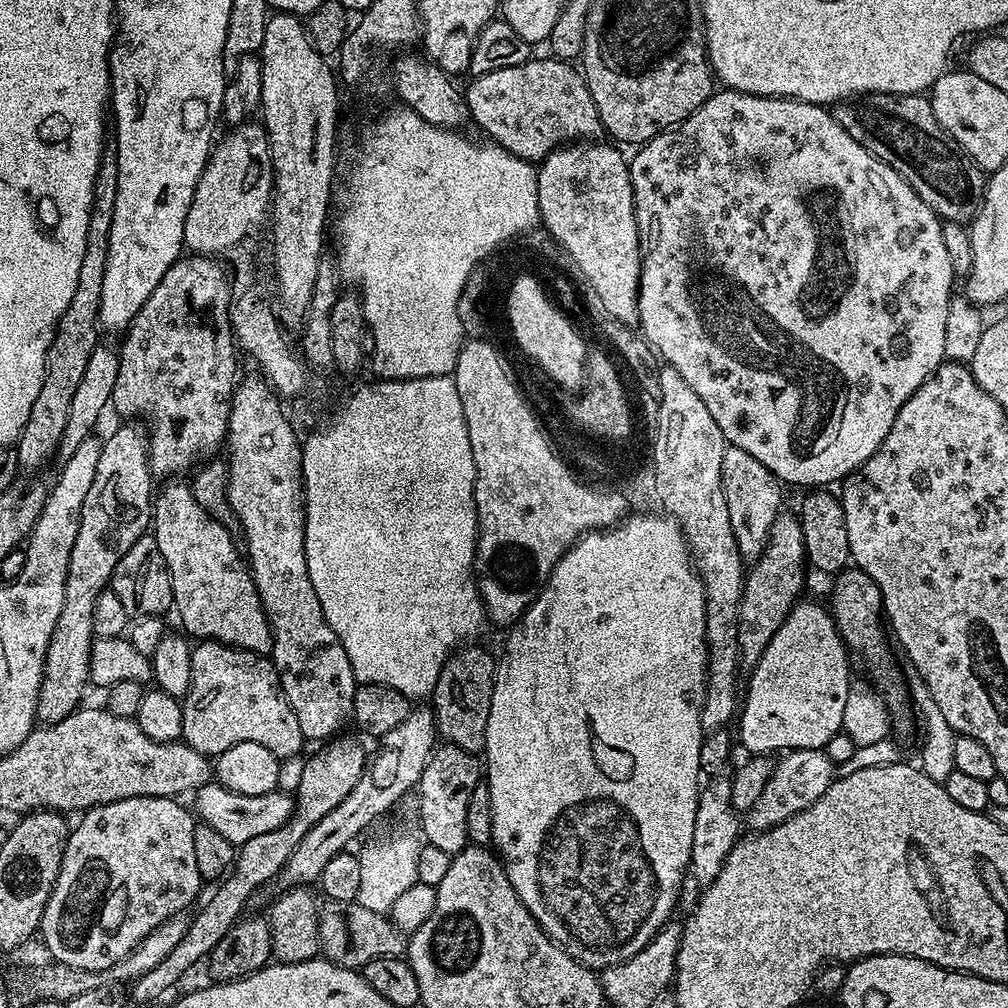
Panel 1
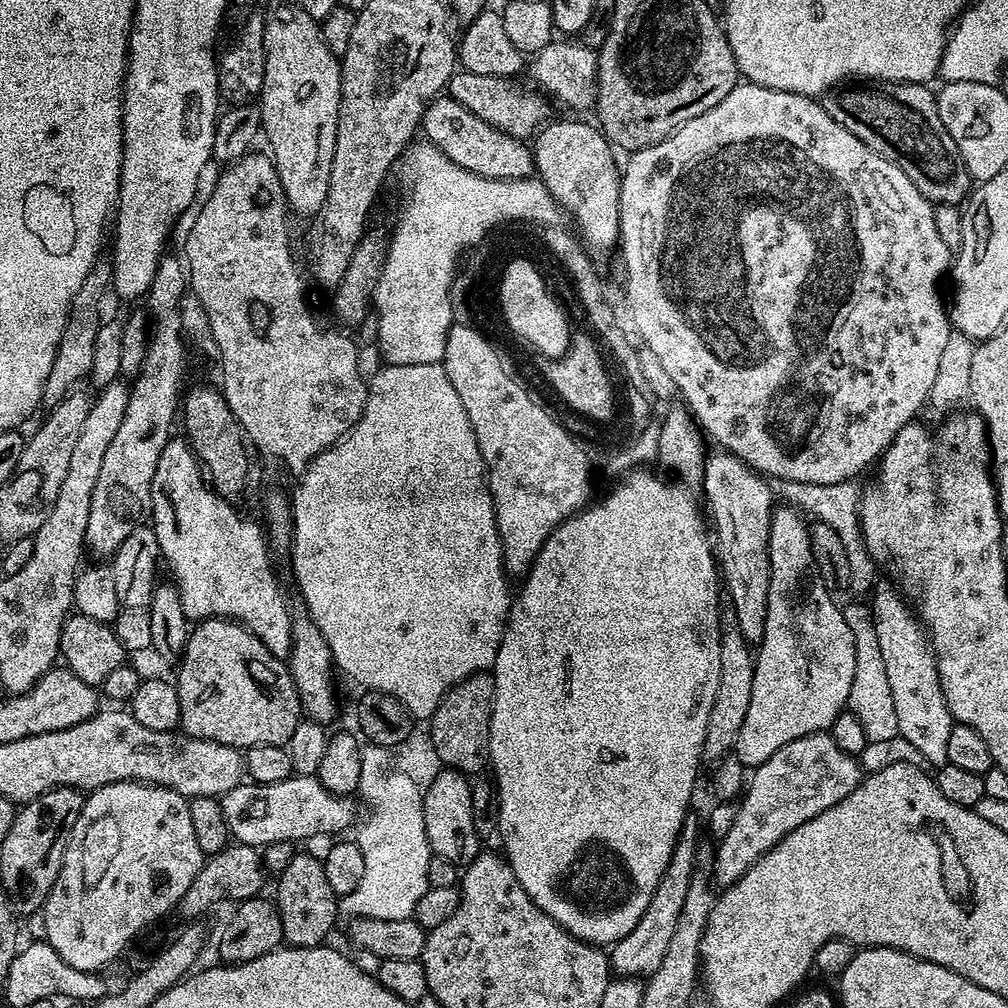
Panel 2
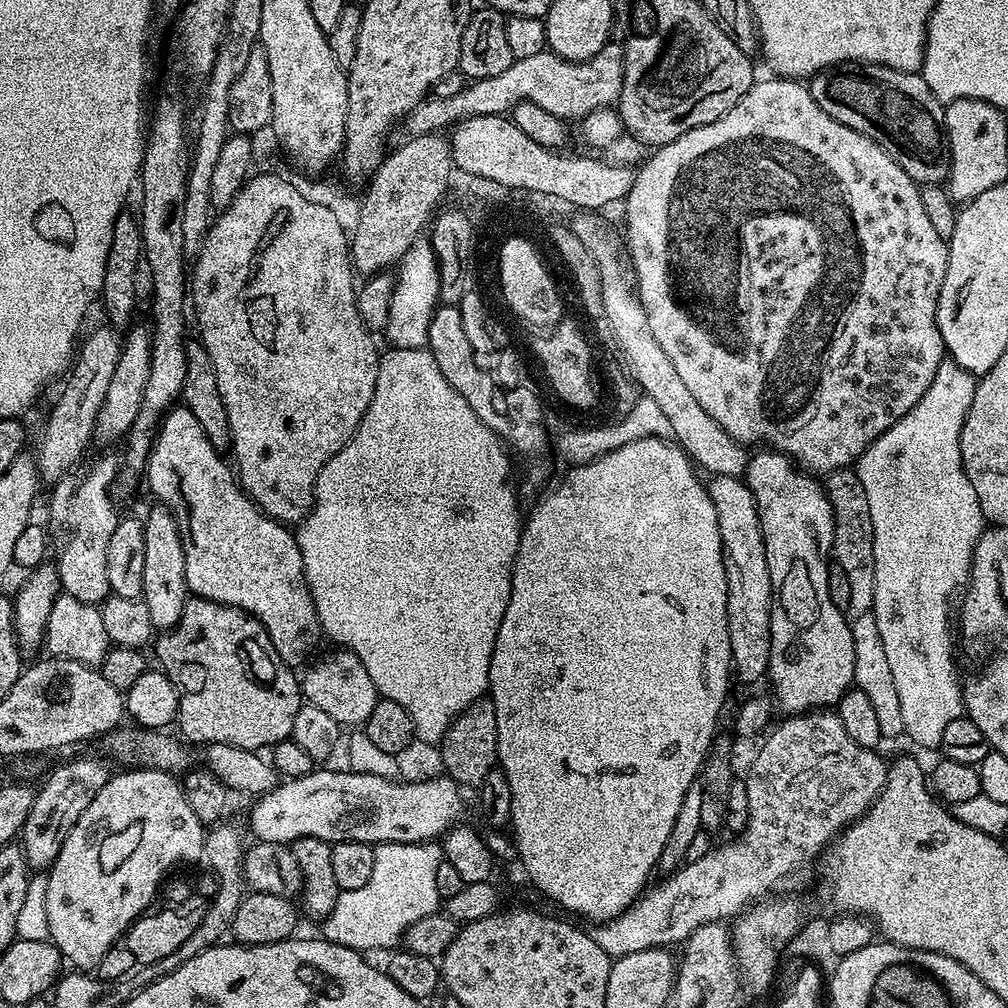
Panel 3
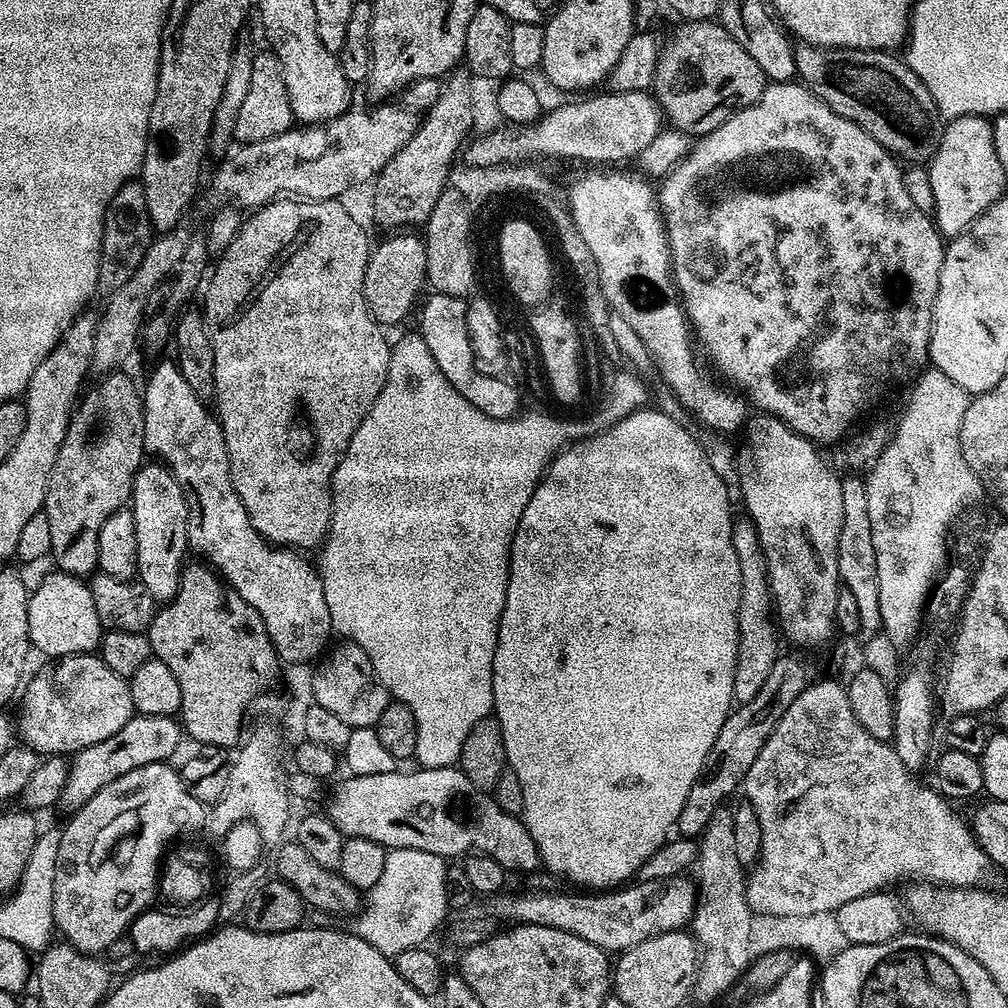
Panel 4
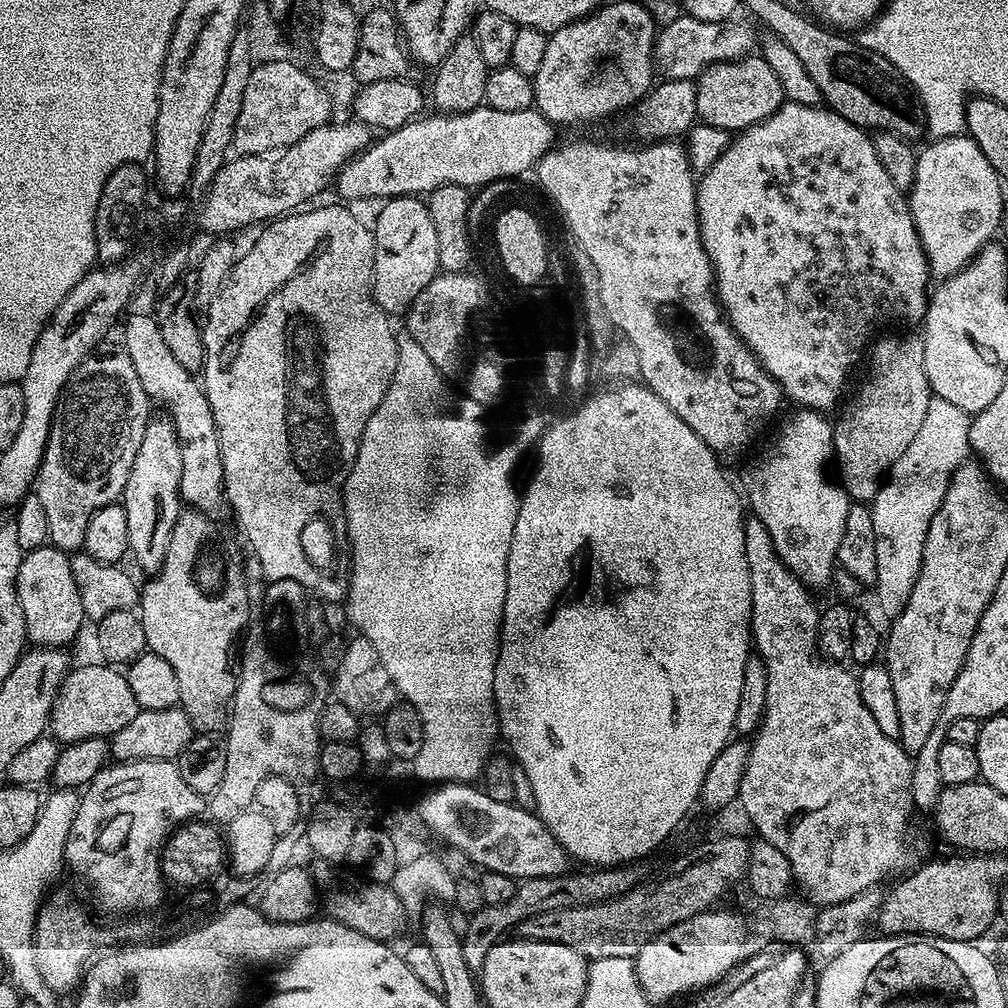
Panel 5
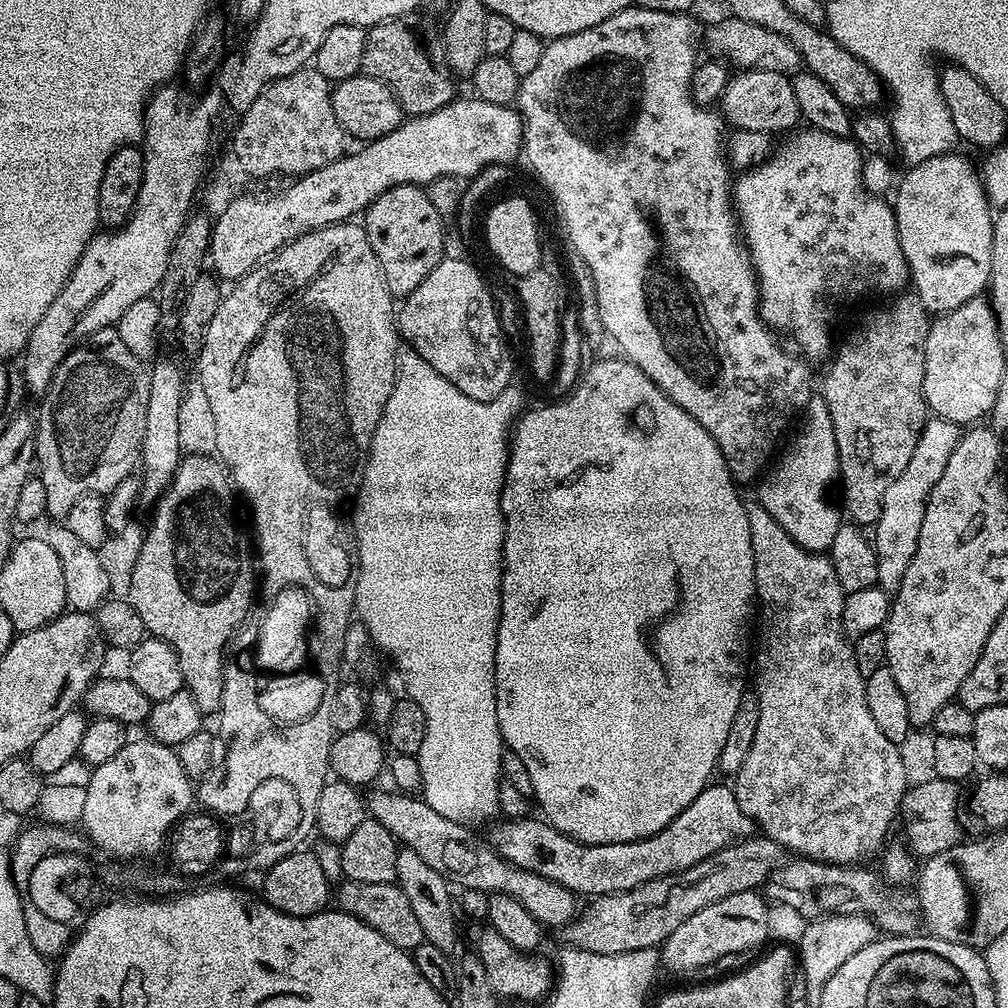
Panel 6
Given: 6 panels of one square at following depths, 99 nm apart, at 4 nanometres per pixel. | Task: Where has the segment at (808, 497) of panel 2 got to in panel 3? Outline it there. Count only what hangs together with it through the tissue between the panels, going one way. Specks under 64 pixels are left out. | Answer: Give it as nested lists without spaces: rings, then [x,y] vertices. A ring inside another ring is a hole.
[[[847,467],[829,473],[825,477],[824,485],[835,516],[835,536],[832,539],[831,553],[834,562],[849,579],[850,606],[846,609],[846,616],[849,621],[854,621],[871,612],[873,606],[874,542],[870,506],[866,499],[866,490],[863,489],[855,469]]]

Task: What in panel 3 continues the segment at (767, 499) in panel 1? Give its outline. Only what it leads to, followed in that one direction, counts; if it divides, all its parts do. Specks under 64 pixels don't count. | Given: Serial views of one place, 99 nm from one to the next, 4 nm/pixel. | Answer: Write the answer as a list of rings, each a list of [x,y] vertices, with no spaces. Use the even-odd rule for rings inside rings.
[[[712,476],[706,487],[718,510],[718,530],[722,534],[734,676],[744,684],[756,684],[768,674],[772,617],[770,566],[766,566],[766,542],[762,538],[758,506],[754,494],[739,476]]]

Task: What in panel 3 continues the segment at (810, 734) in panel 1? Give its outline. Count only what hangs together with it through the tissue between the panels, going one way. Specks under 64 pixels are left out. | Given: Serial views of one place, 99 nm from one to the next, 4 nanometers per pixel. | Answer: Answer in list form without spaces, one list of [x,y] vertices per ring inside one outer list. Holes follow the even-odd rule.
[[[775,450],[753,451],[742,479],[754,494],[758,506],[762,538],[766,542],[766,566],[770,566],[772,617],[767,679],[772,680],[775,703],[784,714],[831,709],[853,687],[855,652],[851,623],[830,598],[828,565],[835,536],[835,516],[825,485],[815,475],[797,467],[789,456]]]

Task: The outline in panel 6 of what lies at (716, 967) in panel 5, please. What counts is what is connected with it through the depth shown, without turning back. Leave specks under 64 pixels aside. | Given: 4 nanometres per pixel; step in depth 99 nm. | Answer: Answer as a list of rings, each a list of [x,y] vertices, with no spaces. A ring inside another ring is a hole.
[[[757,892],[732,894],[690,916],[670,934],[660,948],[661,963],[674,972],[692,972],[722,958],[744,952],[767,941],[769,905]]]

